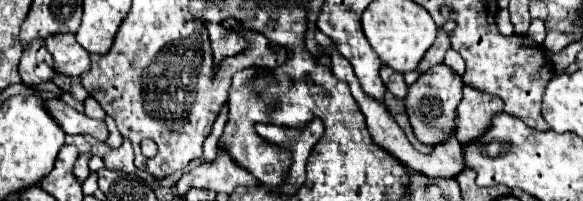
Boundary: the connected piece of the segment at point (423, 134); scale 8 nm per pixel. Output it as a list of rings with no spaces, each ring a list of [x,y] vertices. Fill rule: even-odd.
[[[445,64],[427,70],[415,84],[409,86],[409,94],[405,98],[405,110],[409,114],[411,128],[419,142],[429,146],[443,144],[443,140],[447,140],[447,136],[455,132],[455,108],[459,106],[461,90],[463,90],[461,76],[455,74]]]

